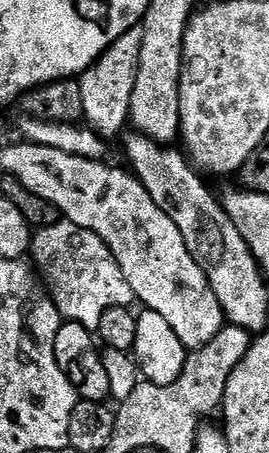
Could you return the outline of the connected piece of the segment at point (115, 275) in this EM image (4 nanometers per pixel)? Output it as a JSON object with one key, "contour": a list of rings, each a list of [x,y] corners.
{"contour":[[[62,219],[51,227],[37,229],[33,234],[31,261],[66,322],[74,321],[85,329],[96,331],[99,319],[103,319],[103,311],[134,304],[131,287],[112,251],[99,235],[75,223]]]}

